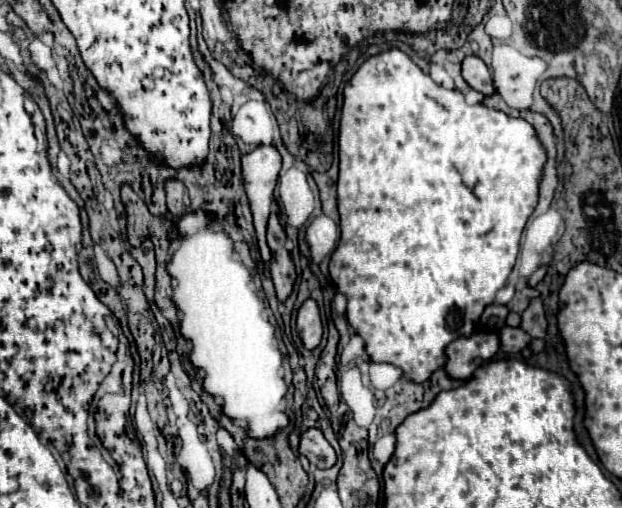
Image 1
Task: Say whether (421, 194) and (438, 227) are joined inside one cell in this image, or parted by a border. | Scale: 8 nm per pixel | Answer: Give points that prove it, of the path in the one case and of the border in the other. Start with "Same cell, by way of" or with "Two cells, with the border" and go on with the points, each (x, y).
Same cell, by way of (445, 198)

